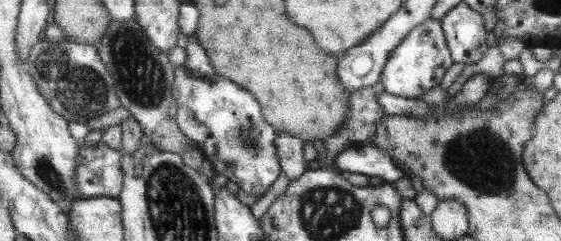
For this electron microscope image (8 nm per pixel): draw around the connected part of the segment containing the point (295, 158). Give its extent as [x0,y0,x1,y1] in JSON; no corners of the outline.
[276,131,306,180]

